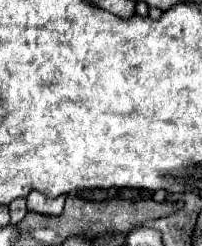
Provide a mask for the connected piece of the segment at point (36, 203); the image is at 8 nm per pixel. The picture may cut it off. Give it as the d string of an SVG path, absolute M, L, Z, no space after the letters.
M31 191L27 197L27 207L29 211L41 213L41 215L59 215L63 211L65 195L59 195L57 199L49 199L39 191Z

